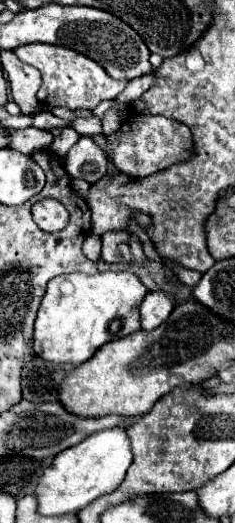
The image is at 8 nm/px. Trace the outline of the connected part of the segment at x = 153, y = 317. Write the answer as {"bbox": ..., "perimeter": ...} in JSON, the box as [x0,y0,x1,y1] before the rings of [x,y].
{"bbox":[141,291,175,331],"perimeter":[[[151,291],[141,303],[141,329],[151,331],[159,327],[175,307],[175,297],[165,291]]]}

